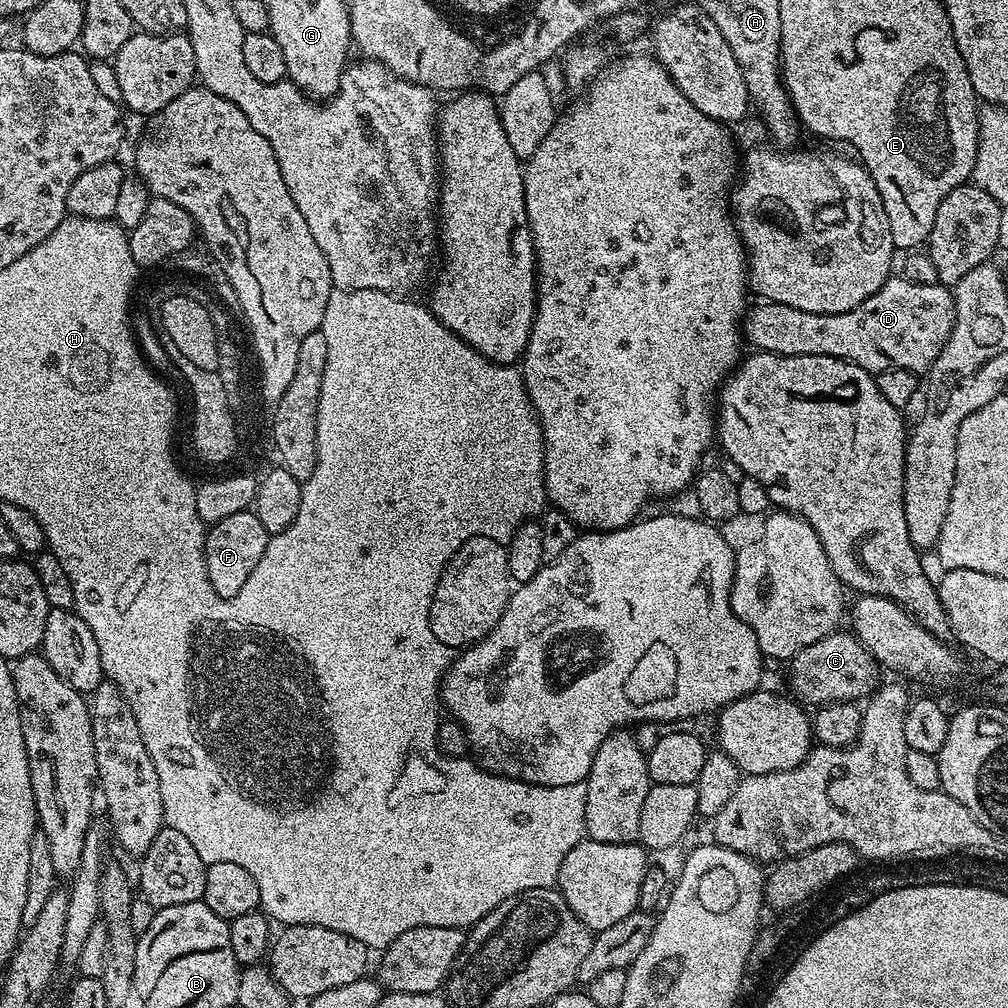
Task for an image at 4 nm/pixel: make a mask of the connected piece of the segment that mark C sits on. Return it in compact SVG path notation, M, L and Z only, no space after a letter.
M837 630L826 638L818 638L818 642L810 642L810 646L792 656L787 668L788 680L792 683L791 695L811 706L863 701L876 691L881 679L879 676L882 675L874 657L865 650L860 639L848 630Z

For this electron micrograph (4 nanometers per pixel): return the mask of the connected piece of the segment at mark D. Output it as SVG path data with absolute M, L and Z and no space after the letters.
M889 278L877 292L866 298L866 302L862 302L862 306L854 306L854 310L846 310L842 314L814 314L798 310L794 306L782 306L771 302L761 303L761 308L749 307L742 321L743 339L747 343L749 340L753 344L751 346L753 349L762 352L773 352L783 356L802 354L833 356L839 360L849 360L873 374L889 371L891 368L915 374L927 373L952 333L956 321L954 298L952 292L939 282L915 284L908 279Z

